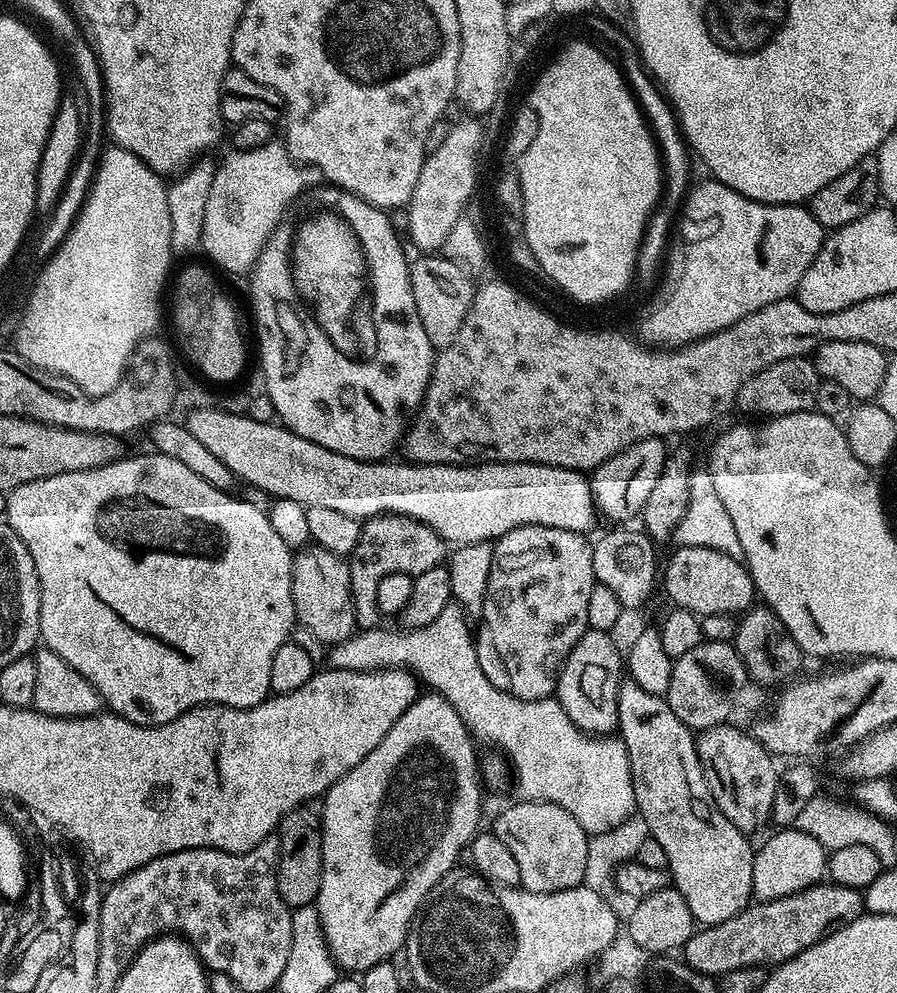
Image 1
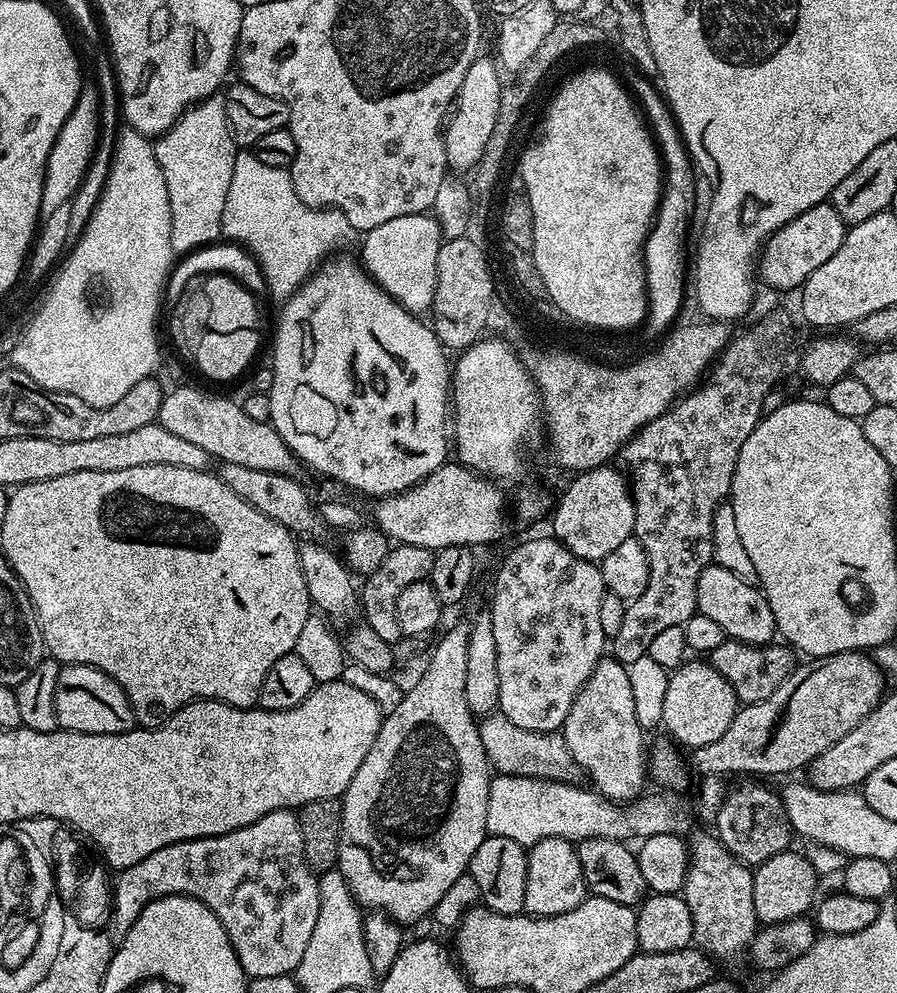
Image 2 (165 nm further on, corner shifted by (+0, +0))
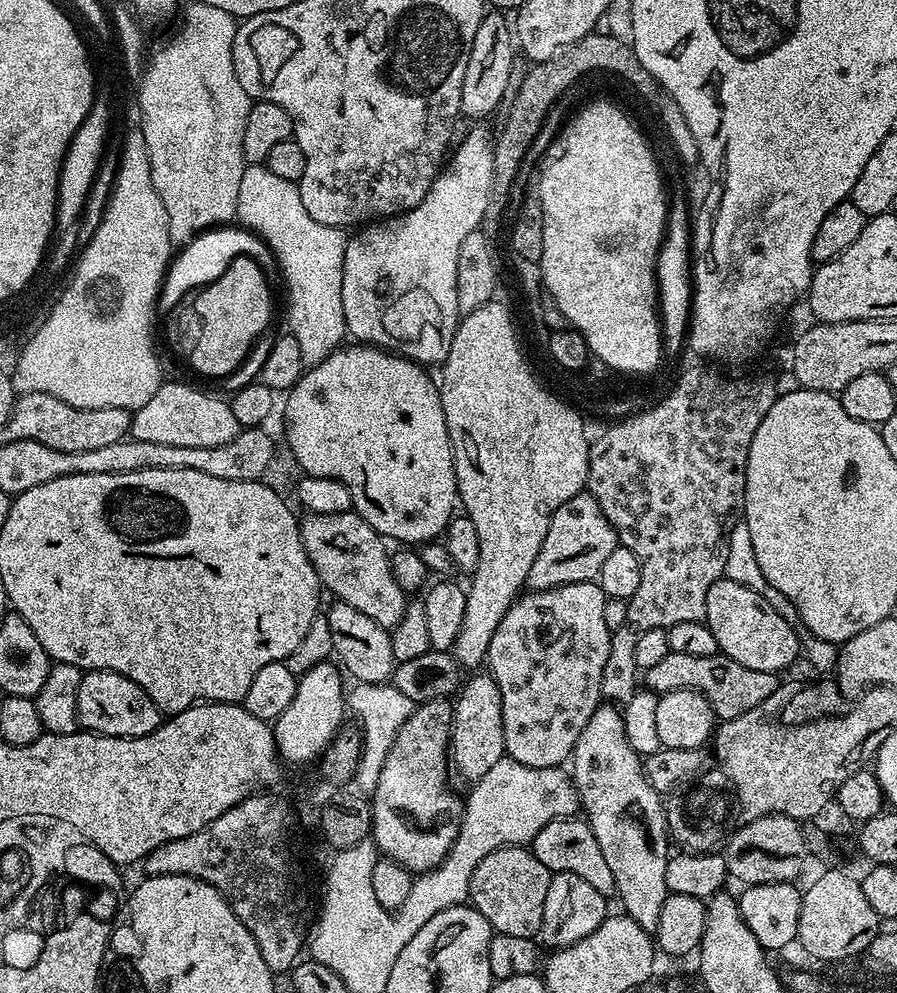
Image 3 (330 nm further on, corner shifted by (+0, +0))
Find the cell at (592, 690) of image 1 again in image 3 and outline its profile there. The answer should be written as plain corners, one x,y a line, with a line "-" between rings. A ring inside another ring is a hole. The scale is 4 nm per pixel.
604,702
594,710
594,714
590,714
590,722
586,722
582,734
578,734
578,742
570,757
571,764
570,779
576,785
579,807
582,812
584,808
583,815
594,830
594,838
598,838
598,846
602,846
602,854
614,873
616,896
624,907
621,909
649,934
655,933
658,914
662,914
662,902
670,894
666,886
666,866
670,855
668,823
664,817
661,793
650,786
644,773
643,759
634,746
630,746
630,738
626,738
626,726
619,707

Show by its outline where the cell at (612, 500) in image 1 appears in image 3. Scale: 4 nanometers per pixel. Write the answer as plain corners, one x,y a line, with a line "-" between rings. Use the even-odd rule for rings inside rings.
587,491
578,493
570,502
562,502
556,513
550,518
550,530
542,538
542,550
530,566
527,587
541,592
547,588
557,588
563,584
595,581
599,577
610,550
618,547
614,526
602,514
602,506

